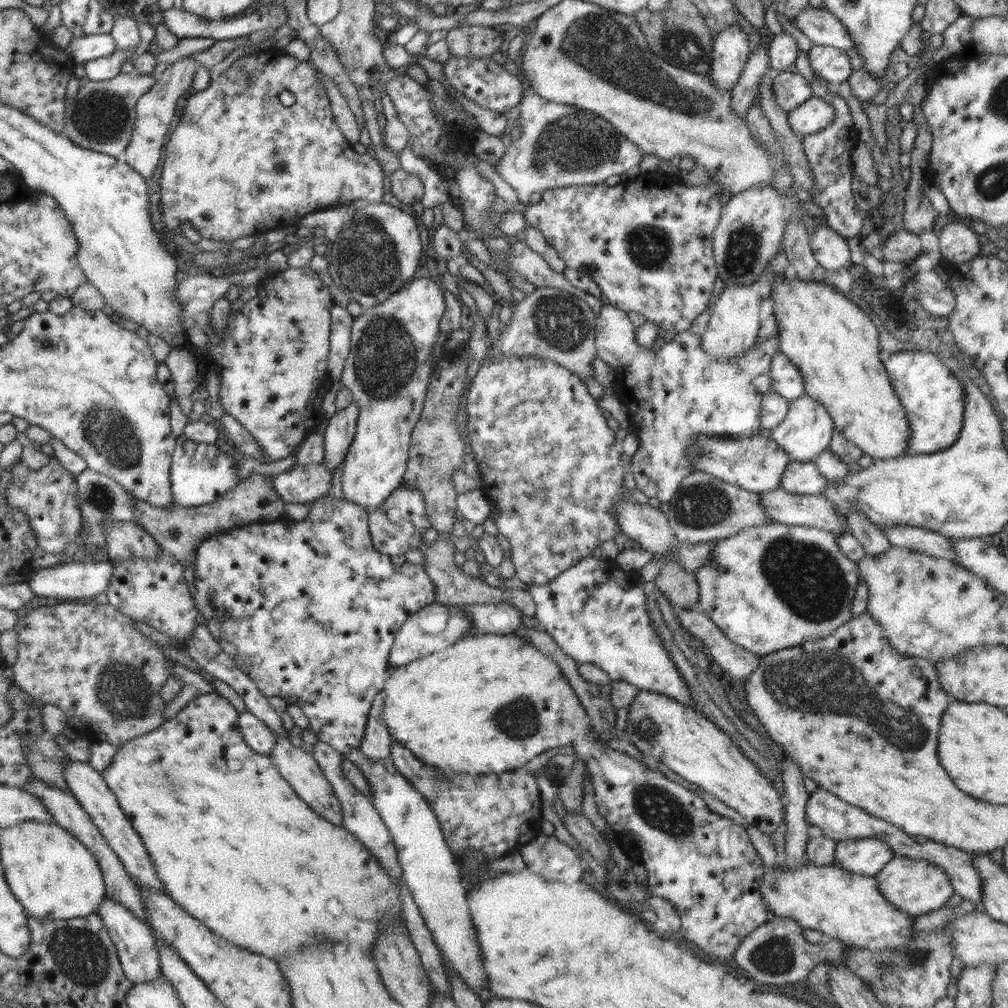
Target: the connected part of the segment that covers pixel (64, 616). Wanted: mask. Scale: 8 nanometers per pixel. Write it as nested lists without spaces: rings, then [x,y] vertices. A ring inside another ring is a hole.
[[[74,601],[52,606],[37,606],[18,620],[16,630],[18,631],[18,646],[16,647],[17,658],[11,666],[15,684],[36,701],[41,701],[42,704],[57,706],[60,710],[63,710],[67,718],[68,732],[73,730],[75,737],[90,740],[92,743],[108,743],[119,747],[125,742],[128,742],[131,738],[140,738],[143,734],[160,728],[167,720],[165,717],[167,703],[164,702],[163,698],[160,696],[160,689],[164,682],[166,682],[166,679],[170,678],[170,675],[173,674],[174,662],[166,657],[164,652],[161,651],[161,648],[156,645],[152,639],[149,639],[136,630],[136,626],[134,626],[134,622],[132,622],[129,616],[121,613],[110,603],[98,604],[92,602],[89,604],[86,602],[84,604],[78,604]]]

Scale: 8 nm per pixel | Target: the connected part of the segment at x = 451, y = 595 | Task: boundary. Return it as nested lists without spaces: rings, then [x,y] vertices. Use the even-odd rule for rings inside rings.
[[[452,533],[442,534],[442,537],[436,539],[433,544],[427,544],[424,541],[419,544],[420,552],[425,555],[423,569],[432,581],[436,602],[442,605],[456,606],[508,603],[514,608],[517,608],[523,615],[532,618],[535,616],[536,603],[526,588],[519,590],[512,590],[510,588],[508,591],[505,591],[498,587],[488,585],[483,578],[472,577],[464,573],[464,571],[454,563],[454,555],[457,550],[452,543],[447,541],[449,535],[452,535]]]

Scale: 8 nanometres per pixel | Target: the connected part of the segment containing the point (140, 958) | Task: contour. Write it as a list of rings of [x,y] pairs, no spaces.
[[[106,898],[97,908],[98,916],[101,916],[105,929],[108,931],[120,961],[124,975],[134,984],[142,982],[152,982],[162,976],[162,970],[159,961],[159,952],[155,938],[151,930],[144,921],[135,917],[132,912],[117,900]]]

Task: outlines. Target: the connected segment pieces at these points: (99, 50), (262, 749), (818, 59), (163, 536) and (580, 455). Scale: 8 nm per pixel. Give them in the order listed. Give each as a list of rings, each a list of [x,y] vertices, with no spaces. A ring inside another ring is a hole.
[[[109,33],[90,35],[84,38],[74,37],[65,50],[66,55],[78,64],[109,56],[116,51],[116,43]]]
[[[239,712],[238,728],[242,730],[243,739],[252,750],[258,754],[268,756],[276,744],[273,730],[270,730],[264,722],[256,718],[251,712]]]
[[[813,45],[808,52],[814,74],[830,85],[839,85],[852,76],[852,63],[846,51],[832,46]]]
[[[252,473],[228,492],[228,495],[217,498],[210,505],[174,508],[152,507],[142,500],[136,499],[134,515],[140,521],[140,527],[155,538],[166,554],[174,556],[182,566],[194,567],[197,548],[208,535],[218,535],[238,526],[246,526],[256,522],[270,523],[276,518],[285,516],[285,503],[278,497],[272,485],[273,476]]]
[[[488,335],[485,339],[488,347],[487,356],[482,360],[477,375],[469,385],[466,398],[467,429],[469,430],[467,438],[481,474],[482,492],[491,504],[499,509],[498,518],[494,521],[499,534],[505,536],[510,542],[510,551],[512,552],[510,559],[515,566],[516,578],[520,578],[526,587],[543,585],[556,578],[564,570],[576,566],[582,558],[592,557],[592,552],[598,548],[598,544],[607,540],[615,540],[615,536],[620,532],[616,504],[622,498],[622,495],[618,495],[618,490],[625,486],[624,472],[626,472],[626,467],[624,467],[624,461],[620,459],[620,454],[623,453],[623,441],[618,441],[614,430],[608,427],[606,418],[602,415],[603,409],[598,407],[597,402],[588,393],[584,379],[551,360],[536,356],[495,354],[495,341],[490,340]]]

